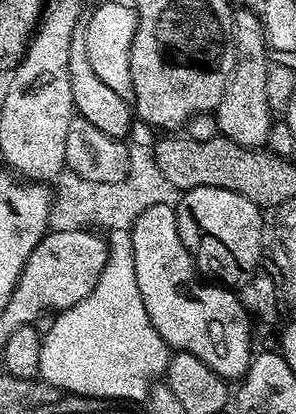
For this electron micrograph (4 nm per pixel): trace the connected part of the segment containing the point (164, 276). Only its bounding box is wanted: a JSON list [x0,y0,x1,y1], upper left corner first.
[130,204,253,379]

